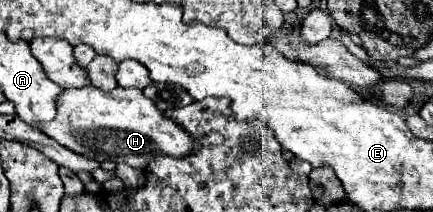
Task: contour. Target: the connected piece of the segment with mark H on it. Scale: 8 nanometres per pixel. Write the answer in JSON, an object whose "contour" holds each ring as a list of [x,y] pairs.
{"contour":[[[84,86],[80,90],[64,90],[64,94],[56,98],[56,118],[44,122],[40,132],[80,156],[96,162],[104,162],[106,158],[112,162],[122,160],[132,168],[144,168],[152,158],[162,154],[180,158],[200,148],[200,142],[192,134],[164,118],[154,102],[138,88],[114,88],[112,92],[102,92],[94,86]]]}

